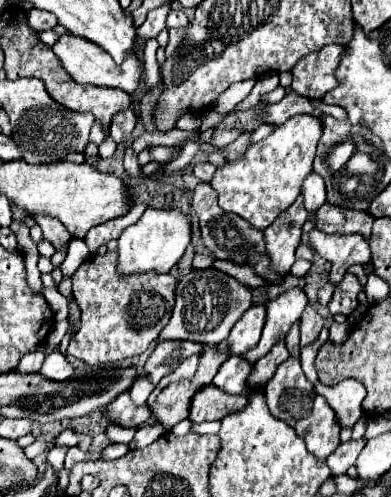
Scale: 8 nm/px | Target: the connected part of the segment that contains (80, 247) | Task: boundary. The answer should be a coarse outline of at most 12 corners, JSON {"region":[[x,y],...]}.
{"region":[[72,238],[60,265],[63,277],[72,276],[90,252],[82,238]]}

